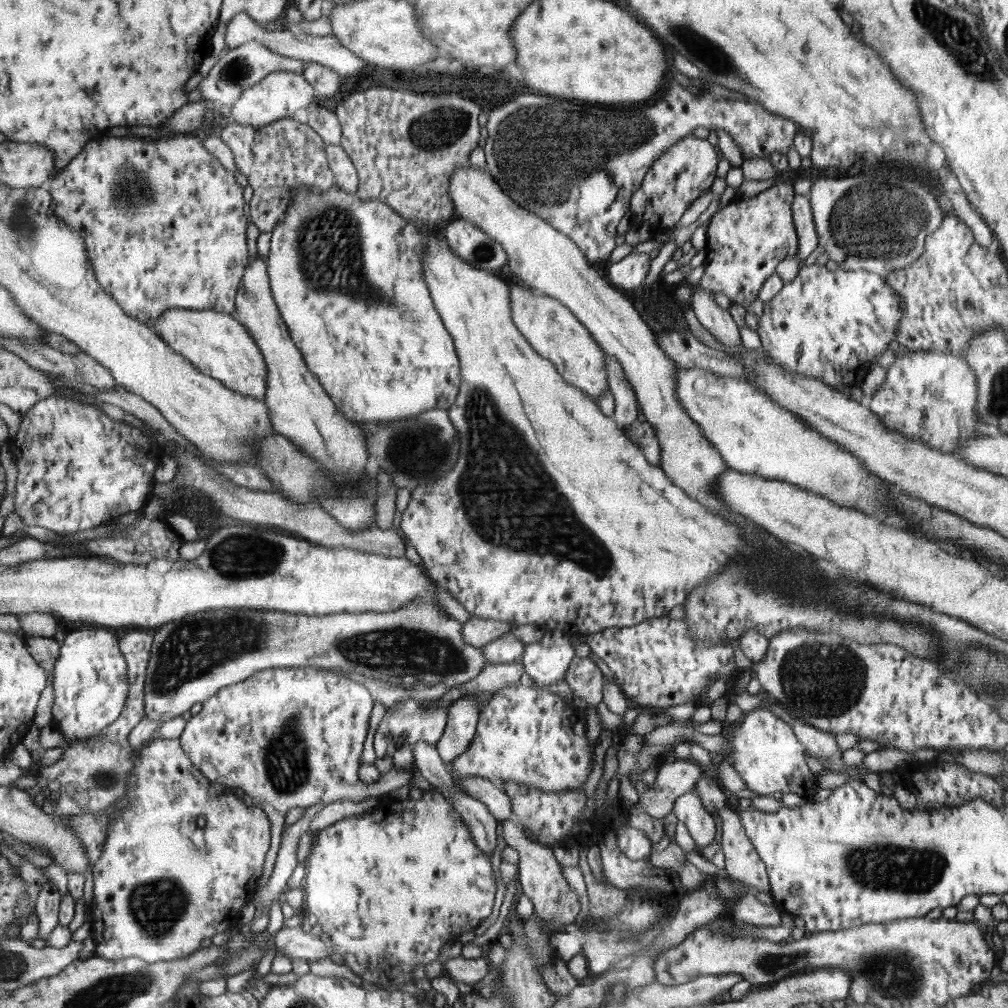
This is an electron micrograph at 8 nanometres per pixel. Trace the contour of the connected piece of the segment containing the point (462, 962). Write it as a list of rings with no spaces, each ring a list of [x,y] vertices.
[[[462,955],[443,962],[446,976],[456,982],[473,985],[480,982],[492,969],[485,956],[466,959]]]

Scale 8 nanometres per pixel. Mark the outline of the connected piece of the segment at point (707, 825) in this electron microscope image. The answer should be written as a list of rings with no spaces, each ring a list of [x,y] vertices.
[[[696,792],[679,796],[675,800],[673,812],[680,822],[684,822],[698,848],[704,848],[714,841],[716,824]]]

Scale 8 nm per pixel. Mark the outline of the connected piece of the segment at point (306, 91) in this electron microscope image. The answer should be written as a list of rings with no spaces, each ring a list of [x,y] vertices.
[[[276,71],[265,76],[258,84],[247,88],[232,105],[230,120],[253,127],[263,127],[280,119],[292,118],[296,110],[306,108],[314,98],[312,84],[303,73]]]

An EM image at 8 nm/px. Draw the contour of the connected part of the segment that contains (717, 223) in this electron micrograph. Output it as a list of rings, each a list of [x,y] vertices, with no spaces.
[[[776,183],[770,189],[756,194],[751,198],[740,198],[725,207],[719,208],[709,220],[708,237],[706,245],[706,271],[697,286],[707,291],[722,292],[732,305],[750,306],[759,298],[759,290],[767,279],[775,274],[775,268],[784,258],[797,256],[798,236],[794,228],[791,212],[792,197],[795,195],[793,186]]]

